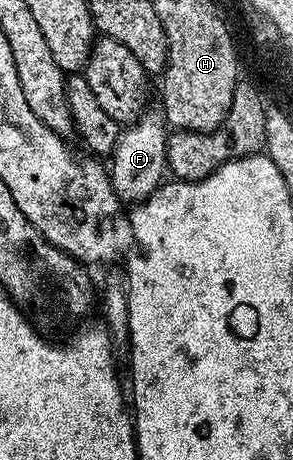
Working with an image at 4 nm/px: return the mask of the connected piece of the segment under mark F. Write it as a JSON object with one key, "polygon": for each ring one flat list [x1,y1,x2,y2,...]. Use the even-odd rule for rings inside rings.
{"polygon":[[143,113,137,119,137,121,139,120,138,123,135,121,121,131,112,155,114,163,109,163,108,166,110,182,114,185,114,192,126,204,145,202,151,194,158,190,168,174,166,169,167,123,157,113,155,113,156,115,145,114]]}

